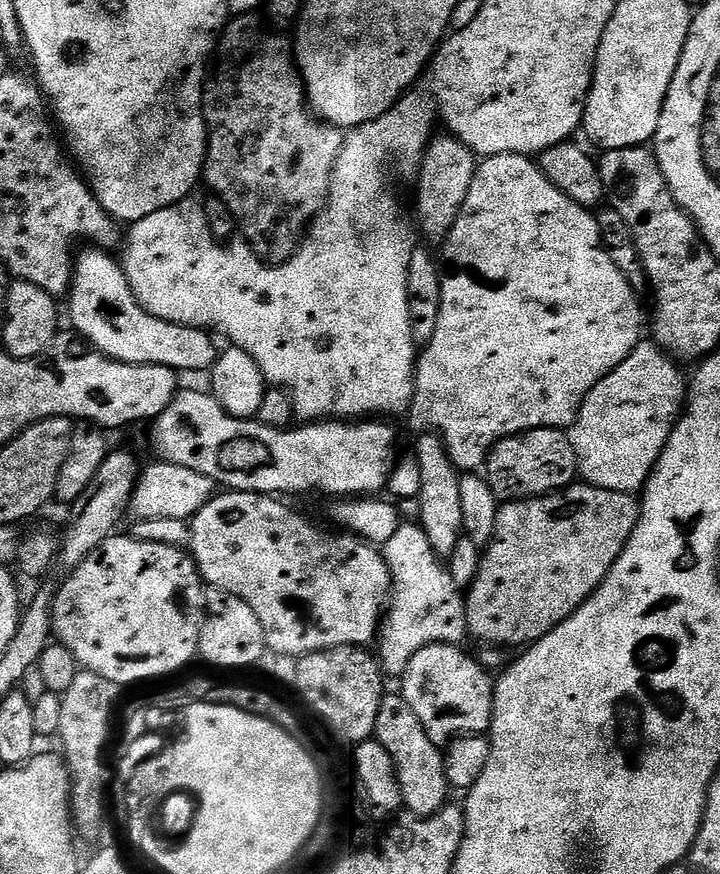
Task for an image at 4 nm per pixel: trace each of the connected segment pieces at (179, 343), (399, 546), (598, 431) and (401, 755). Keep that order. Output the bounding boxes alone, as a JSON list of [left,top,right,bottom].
[[66,246,218,374],[378,523,468,678],[567,342,686,493],[374,694,450,817]]

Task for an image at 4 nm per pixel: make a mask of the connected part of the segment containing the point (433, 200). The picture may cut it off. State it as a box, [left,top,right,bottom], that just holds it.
[416,135,478,242]

